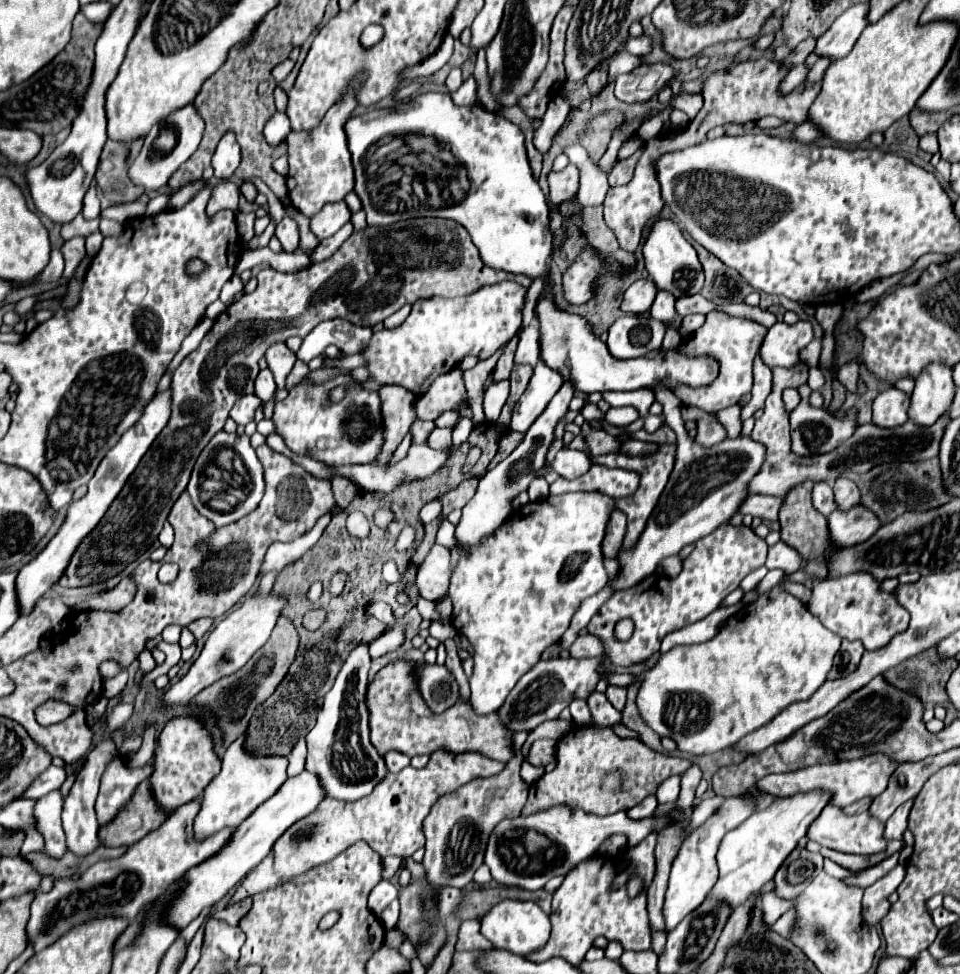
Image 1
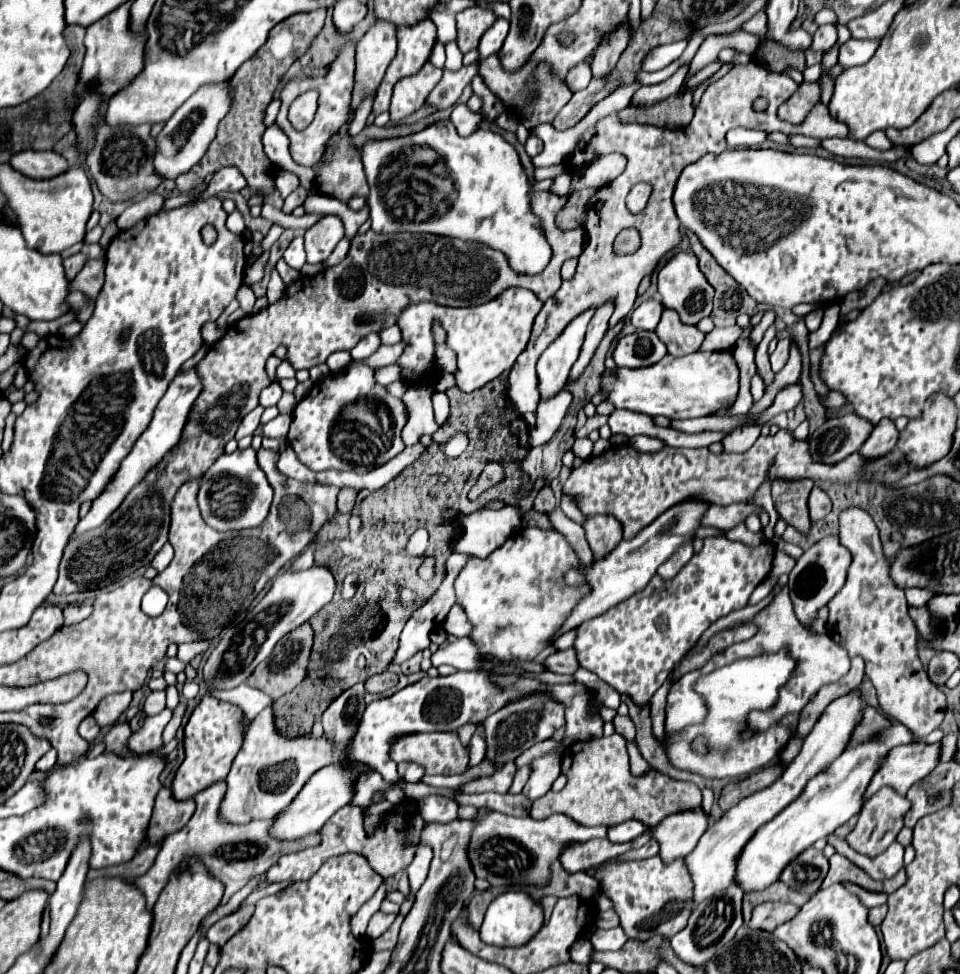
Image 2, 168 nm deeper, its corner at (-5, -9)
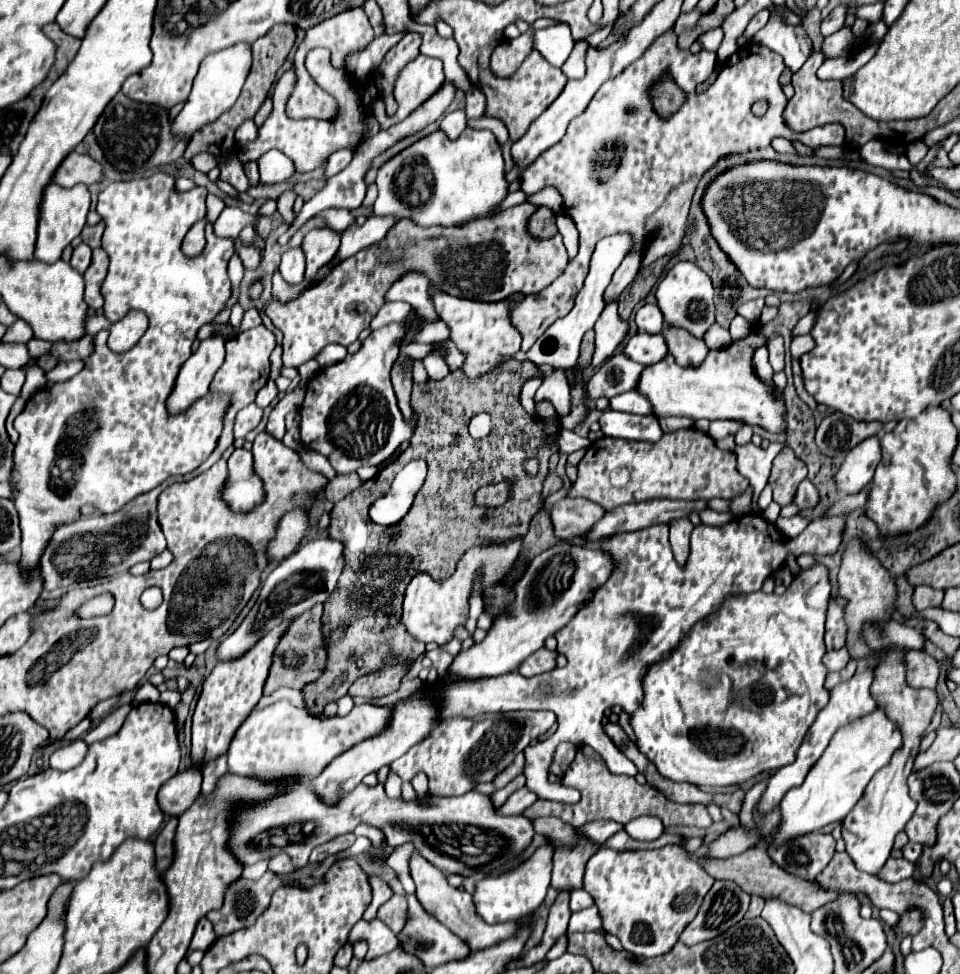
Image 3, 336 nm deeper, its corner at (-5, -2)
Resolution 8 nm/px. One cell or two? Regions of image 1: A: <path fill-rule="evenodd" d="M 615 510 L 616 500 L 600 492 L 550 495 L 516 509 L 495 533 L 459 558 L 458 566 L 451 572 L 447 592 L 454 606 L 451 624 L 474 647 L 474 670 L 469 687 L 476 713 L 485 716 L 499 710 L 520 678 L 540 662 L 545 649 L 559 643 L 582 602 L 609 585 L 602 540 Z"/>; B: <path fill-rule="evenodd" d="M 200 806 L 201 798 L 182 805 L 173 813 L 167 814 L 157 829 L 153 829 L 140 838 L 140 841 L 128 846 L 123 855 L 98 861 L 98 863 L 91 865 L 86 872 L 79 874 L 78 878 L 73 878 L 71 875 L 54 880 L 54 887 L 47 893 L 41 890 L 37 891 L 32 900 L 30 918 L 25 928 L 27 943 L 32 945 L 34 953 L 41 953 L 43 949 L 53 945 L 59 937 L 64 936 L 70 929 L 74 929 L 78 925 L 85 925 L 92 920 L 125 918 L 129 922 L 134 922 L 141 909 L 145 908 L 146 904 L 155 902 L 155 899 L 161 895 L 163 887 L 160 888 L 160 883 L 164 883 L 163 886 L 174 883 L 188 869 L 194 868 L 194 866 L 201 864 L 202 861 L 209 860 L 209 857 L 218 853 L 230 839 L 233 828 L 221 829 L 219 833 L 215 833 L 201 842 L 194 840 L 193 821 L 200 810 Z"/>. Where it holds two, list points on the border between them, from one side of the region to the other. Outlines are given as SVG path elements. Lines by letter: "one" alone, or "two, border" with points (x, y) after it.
A: one
B: one

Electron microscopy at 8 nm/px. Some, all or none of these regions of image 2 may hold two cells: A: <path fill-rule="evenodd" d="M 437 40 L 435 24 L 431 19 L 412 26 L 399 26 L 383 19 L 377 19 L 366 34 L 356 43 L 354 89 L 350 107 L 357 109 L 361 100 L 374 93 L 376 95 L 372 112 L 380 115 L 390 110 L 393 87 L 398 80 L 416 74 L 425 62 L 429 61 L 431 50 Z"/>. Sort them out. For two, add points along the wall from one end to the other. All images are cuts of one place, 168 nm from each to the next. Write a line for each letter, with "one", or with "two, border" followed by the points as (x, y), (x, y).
A: two, border (397, 27), (395, 54), (386, 67), (375, 93)

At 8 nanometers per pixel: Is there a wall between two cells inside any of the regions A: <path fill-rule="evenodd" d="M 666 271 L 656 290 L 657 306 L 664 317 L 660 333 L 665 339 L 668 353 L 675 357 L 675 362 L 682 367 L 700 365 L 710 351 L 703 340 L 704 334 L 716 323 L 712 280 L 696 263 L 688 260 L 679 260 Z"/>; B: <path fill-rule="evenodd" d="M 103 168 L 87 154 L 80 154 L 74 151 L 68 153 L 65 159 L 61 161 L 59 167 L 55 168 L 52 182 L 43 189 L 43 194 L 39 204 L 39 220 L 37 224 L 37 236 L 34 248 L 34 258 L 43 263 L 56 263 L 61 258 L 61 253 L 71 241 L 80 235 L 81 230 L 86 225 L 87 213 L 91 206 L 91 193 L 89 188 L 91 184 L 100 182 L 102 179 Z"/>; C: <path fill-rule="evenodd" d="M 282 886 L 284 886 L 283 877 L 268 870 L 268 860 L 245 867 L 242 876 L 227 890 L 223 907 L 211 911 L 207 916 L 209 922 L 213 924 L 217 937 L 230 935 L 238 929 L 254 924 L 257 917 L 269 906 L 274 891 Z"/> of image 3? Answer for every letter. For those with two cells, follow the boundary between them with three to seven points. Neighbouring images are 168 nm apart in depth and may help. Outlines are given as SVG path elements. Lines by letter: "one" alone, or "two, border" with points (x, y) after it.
A: two, border (664, 324), (681, 326), (690, 334), (702, 338)
B: two, border (52, 182), (66, 187), (78, 182), (88, 185)
C: two, border (267, 869), (257, 880), (250, 880), (241, 876)

